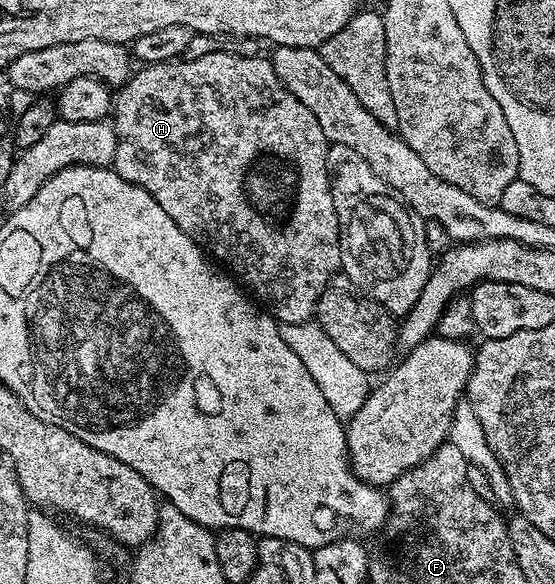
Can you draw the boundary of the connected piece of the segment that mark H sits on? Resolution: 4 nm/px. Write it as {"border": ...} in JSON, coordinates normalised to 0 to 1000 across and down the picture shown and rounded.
{"border":[[[400,87],[373,91],[373,98],[308,108],[272,108],[247,120],[234,127],[231,142],[207,163],[200,209],[207,221],[211,247],[207,248],[207,269],[200,281],[202,291],[231,313],[241,313],[265,324],[265,330],[272,330],[272,337],[279,337],[279,344],[286,344],[294,365],[301,365],[301,372],[308,372],[308,378],[315,378],[315,385],[323,385],[323,392],[330,392],[330,399],[337,399],[337,406],[351,411],[355,421],[375,432],[393,452],[407,450],[414,457],[411,462],[465,514],[472,512],[468,517],[476,521],[501,555],[559,551],[566,545],[571,517],[582,495],[600,479],[602,471],[614,464],[611,372],[604,365],[604,344],[596,337],[593,277],[589,276],[595,243],[582,228],[582,214],[575,214],[575,207],[568,207],[568,193],[560,193],[560,187],[553,187],[553,180],[546,180],[546,173],[539,173],[539,166],[526,163],[508,146],[490,106],[461,108],[452,96],[440,94],[440,91],[423,94]]]}

